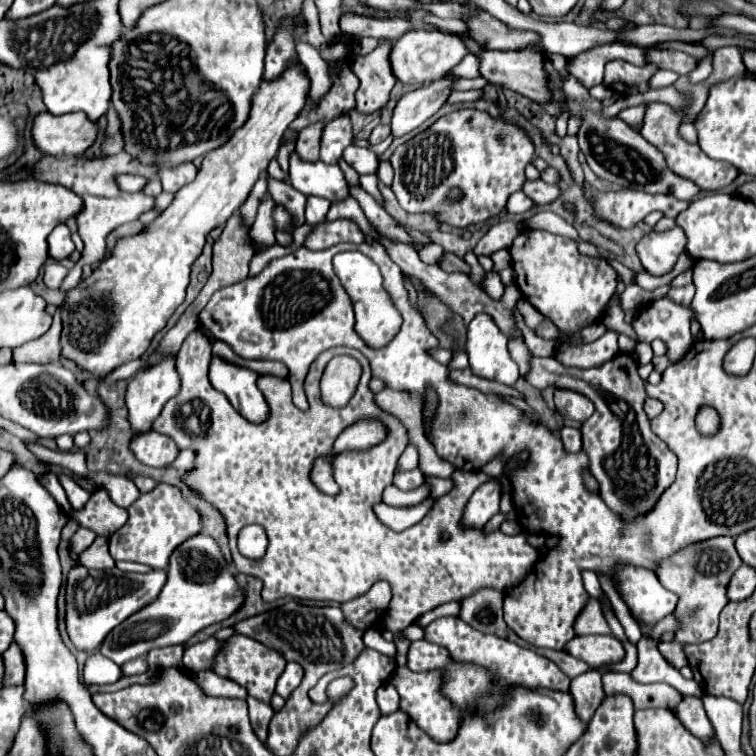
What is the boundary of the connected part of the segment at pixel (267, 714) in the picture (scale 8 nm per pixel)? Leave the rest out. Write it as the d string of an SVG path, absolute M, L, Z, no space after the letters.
M248 697L248 709L250 709L250 723L252 723L252 729L254 733L258 735L260 741L266 741L268 737L268 725L270 725L270 719L274 715L272 707L262 703L262 701L256 701L254 697Z

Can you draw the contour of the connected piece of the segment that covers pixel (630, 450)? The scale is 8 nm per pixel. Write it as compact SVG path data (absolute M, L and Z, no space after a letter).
M620 353L604 365L590 369L566 369L552 357L542 359L532 355L526 381L538 389L548 385L574 389L594 403L596 411L582 423L580 431L582 451L588 455L592 475L600 483L600 495L624 523L646 517L676 477L676 455L650 429L650 421L644 415L646 381L638 375L638 363L630 353Z

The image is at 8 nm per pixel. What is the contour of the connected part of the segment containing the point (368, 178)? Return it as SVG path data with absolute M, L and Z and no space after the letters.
M376 174L372 175L360 175L359 177L360 185L369 194L371 194L375 200L384 207L384 199L378 189L378 177Z

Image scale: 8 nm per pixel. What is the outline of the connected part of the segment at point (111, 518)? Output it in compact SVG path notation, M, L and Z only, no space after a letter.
M98 487L88 499L88 505L84 505L84 509L80 511L72 509L70 517L78 521L80 527L92 529L102 537L110 537L116 529L120 529L126 523L128 511L124 507L118 507L110 499L110 493L106 489Z

